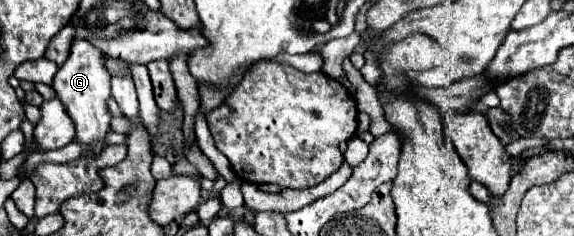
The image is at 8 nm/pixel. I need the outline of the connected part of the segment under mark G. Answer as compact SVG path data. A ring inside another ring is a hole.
M75 38L71 46L71 54L63 66L59 66L53 84L57 92L57 98L63 102L69 118L75 124L77 136L75 142L81 146L87 146L85 154L81 158L95 158L107 148L107 134L111 132L111 112L107 106L107 100L111 98L111 76L105 68L105 54L91 46L87 40Z

